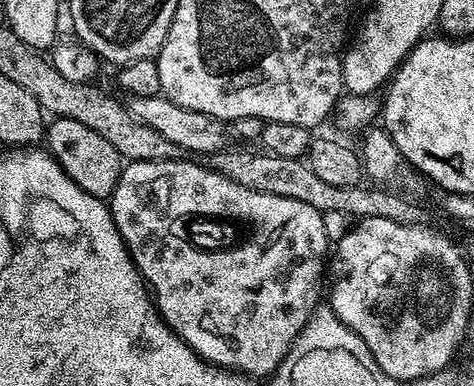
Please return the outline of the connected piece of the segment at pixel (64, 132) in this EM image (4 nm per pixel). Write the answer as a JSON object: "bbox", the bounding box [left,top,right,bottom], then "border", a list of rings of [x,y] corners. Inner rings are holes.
{"bbox":[44,117,124,199],"border":[[[54,117],[53,120],[45,126],[44,145],[50,154],[60,163],[60,167],[88,195],[96,195],[103,199],[109,199],[116,191],[116,183],[122,174],[124,159],[104,135],[96,135],[92,127],[84,127],[84,123],[76,123],[76,119],[67,117]]]}

